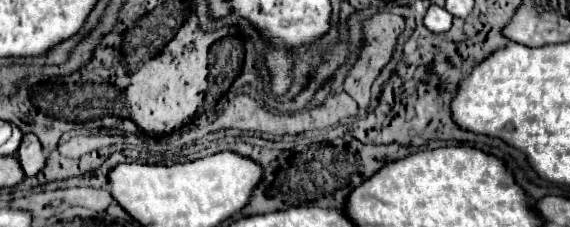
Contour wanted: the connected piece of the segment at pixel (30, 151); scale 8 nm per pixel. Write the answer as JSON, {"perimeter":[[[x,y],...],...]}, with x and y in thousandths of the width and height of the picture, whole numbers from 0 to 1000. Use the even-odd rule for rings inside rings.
{"perimeter":[[[42,590],[35,652],[28,670],[32,714],[42,749],[42,775],[60,775],[77,740],[81,714],[81,678],[74,670],[74,643],[67,626],[67,608],[60,590]]]}

